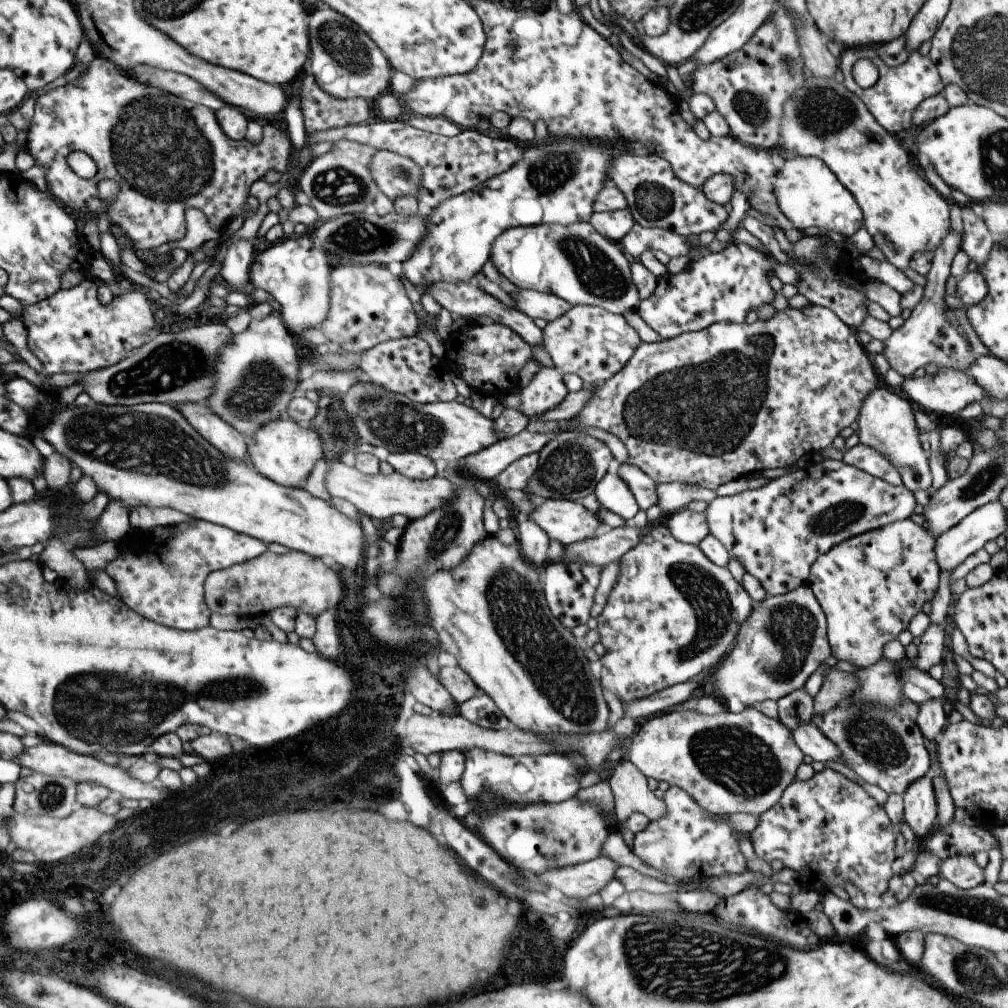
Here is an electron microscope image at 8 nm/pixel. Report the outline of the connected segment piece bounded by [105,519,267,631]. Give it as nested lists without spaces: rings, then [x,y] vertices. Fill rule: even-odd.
[[[195,519],[192,524],[180,522],[180,524],[167,525],[166,527],[169,528],[170,534],[166,533],[161,536],[152,535],[152,532],[150,534],[134,532],[133,535],[126,539],[126,542],[119,544],[117,557],[106,565],[105,571],[114,580],[118,598],[130,610],[140,614],[142,618],[182,631],[202,630],[202,628],[209,626],[212,613],[206,604],[203,592],[203,584],[208,574],[264,554],[267,551],[267,543],[257,538],[250,538],[248,535],[234,532],[225,526],[212,524],[200,519]]]

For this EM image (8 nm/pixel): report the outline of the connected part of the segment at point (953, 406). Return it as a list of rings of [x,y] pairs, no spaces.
[[[939,368],[936,376],[922,376],[921,378],[908,377],[901,384],[904,394],[908,396],[909,402],[915,407],[922,407],[927,412],[941,413],[944,417],[947,414],[955,414],[972,402],[979,402],[986,397],[986,392],[974,376],[967,371],[957,371],[949,368]]]

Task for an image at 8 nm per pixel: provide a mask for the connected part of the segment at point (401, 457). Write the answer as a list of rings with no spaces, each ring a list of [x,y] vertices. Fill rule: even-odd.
[[[418,452],[390,453],[387,462],[396,472],[412,480],[434,478],[439,466],[433,460],[423,454],[418,454]]]

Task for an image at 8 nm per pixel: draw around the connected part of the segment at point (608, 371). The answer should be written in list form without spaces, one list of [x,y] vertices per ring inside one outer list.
[[[576,305],[542,329],[544,347],[562,374],[578,374],[585,385],[596,385],[619,373],[642,342],[624,315],[592,305]]]

